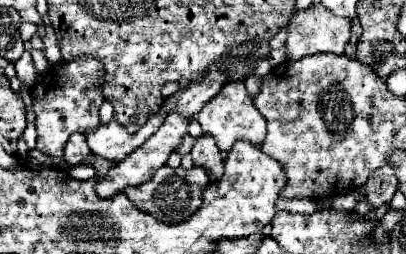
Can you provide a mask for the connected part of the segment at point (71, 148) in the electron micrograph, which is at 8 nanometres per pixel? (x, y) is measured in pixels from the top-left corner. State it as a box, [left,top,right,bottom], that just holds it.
[64,133,90,165]

